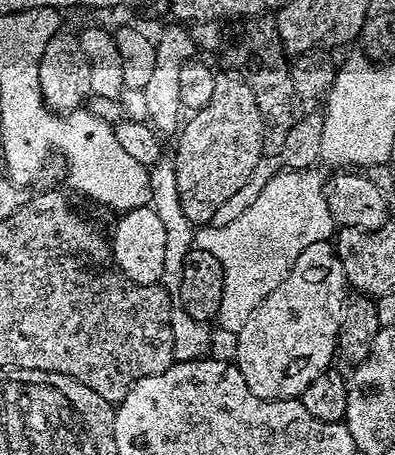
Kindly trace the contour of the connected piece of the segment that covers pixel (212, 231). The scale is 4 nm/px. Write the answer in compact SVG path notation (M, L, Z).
M282 171L259 191L259 199L232 223L201 227L193 234L194 246L211 251L225 268L223 303L219 303L216 320L229 335L235 335L247 319L283 283L295 259L311 247L311 243L329 241L335 233L335 222L326 201L321 177L314 171Z

